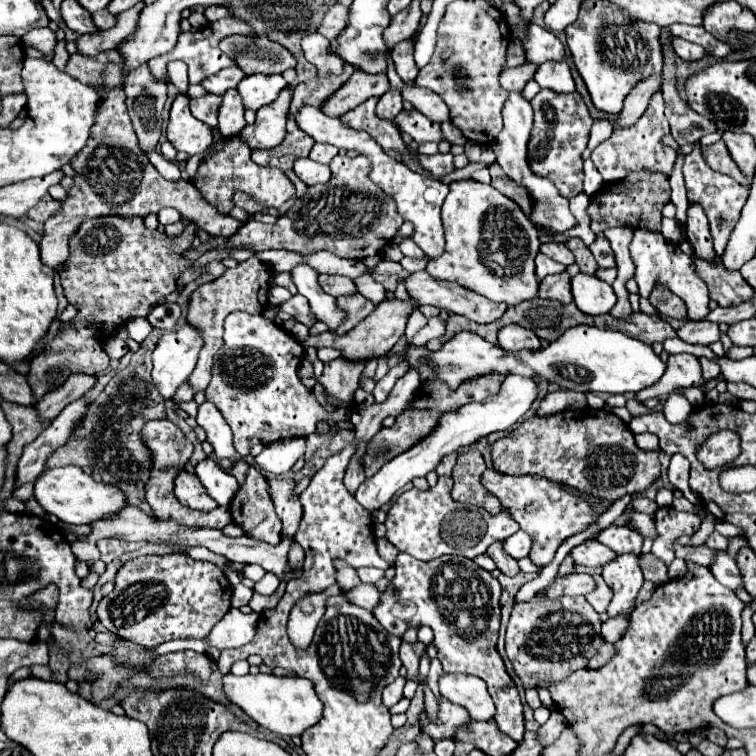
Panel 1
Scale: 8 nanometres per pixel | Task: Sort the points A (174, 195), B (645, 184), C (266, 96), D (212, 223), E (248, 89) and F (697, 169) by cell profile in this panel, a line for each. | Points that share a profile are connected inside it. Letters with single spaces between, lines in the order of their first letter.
A D
B
C E
F

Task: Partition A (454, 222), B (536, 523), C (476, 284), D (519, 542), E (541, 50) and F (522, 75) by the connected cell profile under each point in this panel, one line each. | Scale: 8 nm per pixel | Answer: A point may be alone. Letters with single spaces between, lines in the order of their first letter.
A C
B
D
E
F

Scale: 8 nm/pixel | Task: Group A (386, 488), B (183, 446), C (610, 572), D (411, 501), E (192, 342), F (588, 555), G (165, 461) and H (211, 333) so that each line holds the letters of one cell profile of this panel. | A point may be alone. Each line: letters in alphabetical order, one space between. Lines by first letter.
A
B G
C
D
E
F
H

